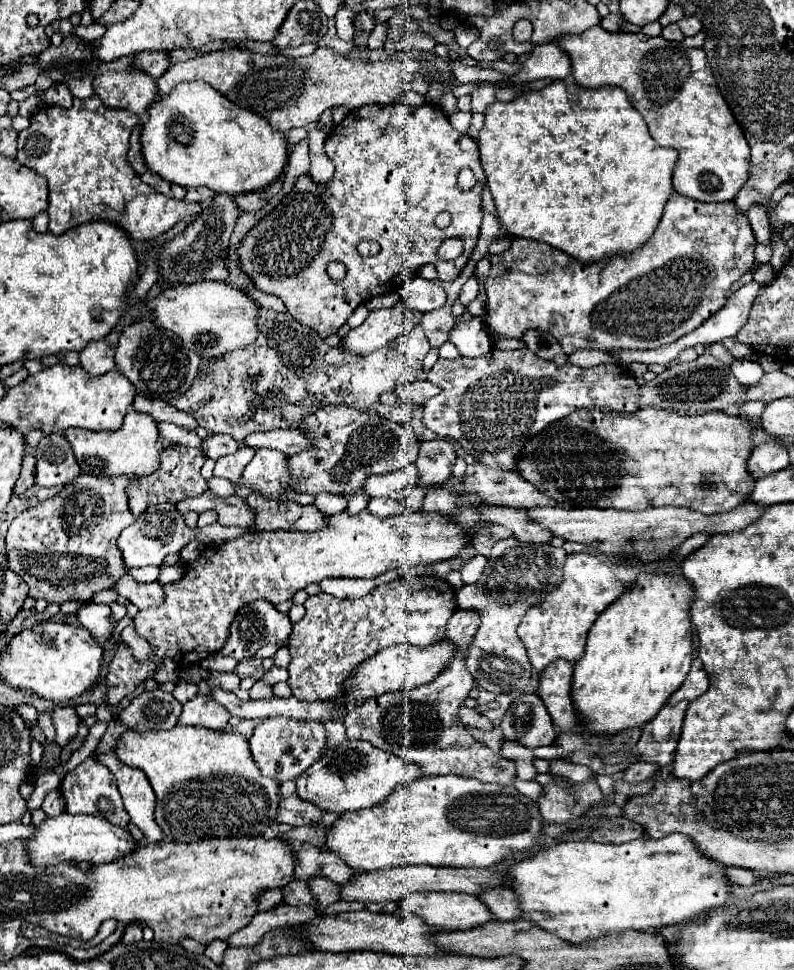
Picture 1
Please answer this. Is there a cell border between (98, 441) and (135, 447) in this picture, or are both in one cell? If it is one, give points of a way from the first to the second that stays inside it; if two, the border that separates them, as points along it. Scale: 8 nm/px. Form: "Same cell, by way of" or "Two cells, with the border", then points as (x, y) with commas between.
Same cell, by way of (116, 448)

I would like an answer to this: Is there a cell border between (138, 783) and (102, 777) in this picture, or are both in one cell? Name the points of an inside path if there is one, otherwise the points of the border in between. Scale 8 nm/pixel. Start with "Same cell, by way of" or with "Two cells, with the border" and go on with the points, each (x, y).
Two cells, with the border (96, 756), (97, 761), (104, 764), (116, 777), (117, 787), (131, 822)

